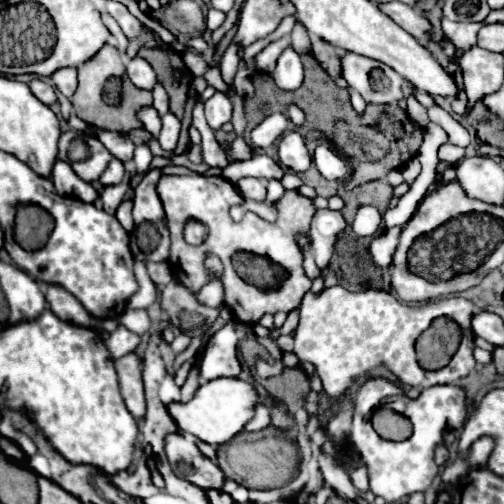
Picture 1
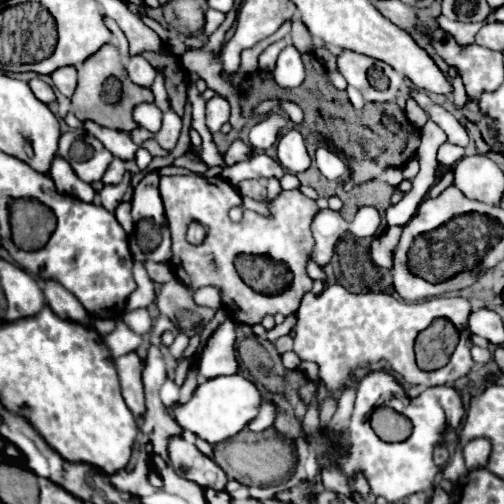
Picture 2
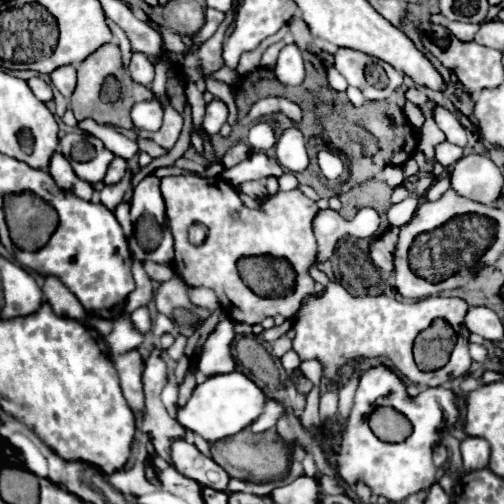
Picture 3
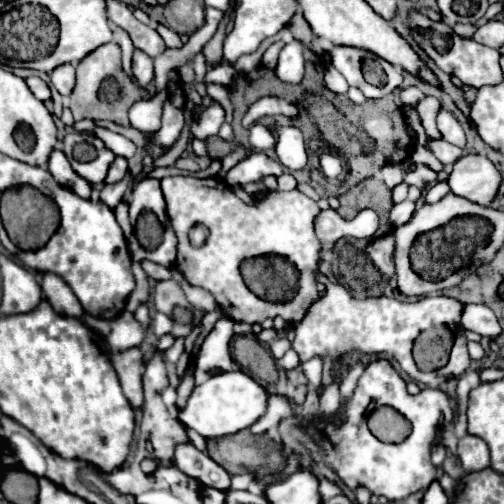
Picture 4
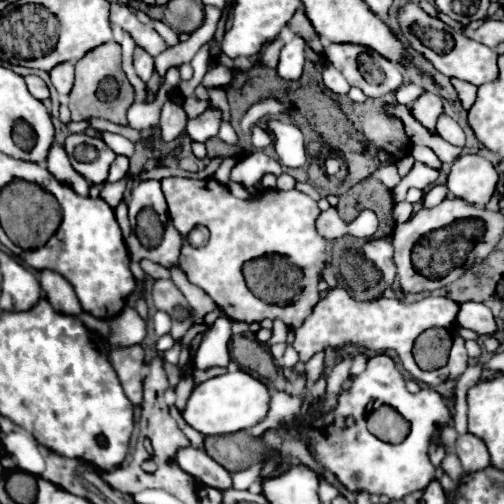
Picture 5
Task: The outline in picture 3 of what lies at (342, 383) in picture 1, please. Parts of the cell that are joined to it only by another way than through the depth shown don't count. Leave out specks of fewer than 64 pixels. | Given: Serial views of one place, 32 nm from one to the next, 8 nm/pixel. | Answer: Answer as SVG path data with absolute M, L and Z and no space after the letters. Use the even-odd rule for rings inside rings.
M332 282L326 286L326 290L320 296L308 296L300 310L300 320L294 324L294 352L300 356L300 360L318 360L322 364L322 374L328 378L332 386L340 384L342 368L346 364L360 362L364 358L388 358L392 366L406 376L412 384L422 386L442 386L444 382L450 382L454 378L462 378L470 372L472 358L468 354L468 330L464 328L464 316L468 312L468 304L462 298L446 298L446 296L430 296L418 302L400 302L396 298L390 298L386 294L380 296L352 296L348 294L338 282ZM434 320L446 320L452 324L452 328L458 332L456 348L452 350L448 366L434 370L434 372L422 372L414 364L412 358L412 342L414 338L430 326Z

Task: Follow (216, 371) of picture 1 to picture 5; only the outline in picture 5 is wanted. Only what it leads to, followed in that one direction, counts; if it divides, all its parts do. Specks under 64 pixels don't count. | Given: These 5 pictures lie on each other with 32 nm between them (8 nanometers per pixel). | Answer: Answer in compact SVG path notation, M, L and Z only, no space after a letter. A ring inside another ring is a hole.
M220 316L214 322L214 326L206 332L194 356L194 366L198 370L208 370L212 366L222 366L222 368L230 366L230 350L228 350L228 342L232 336L230 328L232 328L232 320Z

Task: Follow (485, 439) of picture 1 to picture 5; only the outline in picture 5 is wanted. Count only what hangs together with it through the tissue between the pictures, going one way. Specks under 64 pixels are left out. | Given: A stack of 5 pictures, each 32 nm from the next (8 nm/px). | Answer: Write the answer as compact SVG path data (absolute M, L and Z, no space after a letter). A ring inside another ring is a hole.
M474 434L458 436L458 440L456 440L456 456L460 458L462 468L464 468L466 474L476 472L476 470L484 470L486 466L490 466L488 448Z

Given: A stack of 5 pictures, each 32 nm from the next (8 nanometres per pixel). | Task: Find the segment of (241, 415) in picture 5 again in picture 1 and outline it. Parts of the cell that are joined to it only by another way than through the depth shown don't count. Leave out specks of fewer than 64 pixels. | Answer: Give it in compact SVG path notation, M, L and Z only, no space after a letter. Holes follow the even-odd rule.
M218 378L200 386L190 402L168 404L168 412L180 432L188 432L206 444L224 444L232 436L236 436L252 418L256 398L258 394L248 382L240 378Z

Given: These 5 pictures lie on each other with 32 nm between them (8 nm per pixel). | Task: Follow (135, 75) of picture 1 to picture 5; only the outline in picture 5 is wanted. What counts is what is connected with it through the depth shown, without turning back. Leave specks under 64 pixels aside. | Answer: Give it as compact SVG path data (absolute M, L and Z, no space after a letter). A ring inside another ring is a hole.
M142 48L134 50L134 70L144 82L148 82L150 76L154 74L154 58L148 56L148 52L144 52Z

